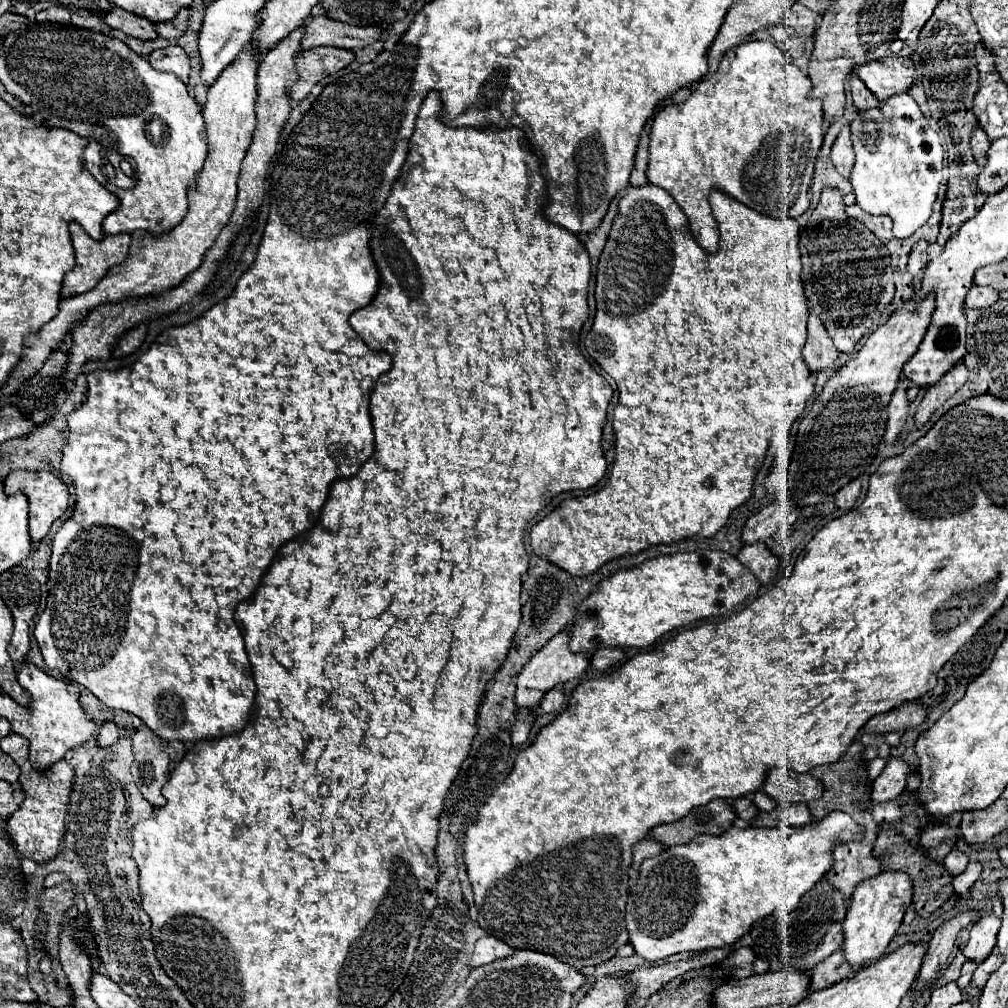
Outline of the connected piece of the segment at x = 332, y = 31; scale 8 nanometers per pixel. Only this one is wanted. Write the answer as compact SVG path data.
M325 15L309 17L305 21L305 37L303 49L313 47L341 47L341 49L357 49L375 43L381 39L383 29L371 25L347 25Z

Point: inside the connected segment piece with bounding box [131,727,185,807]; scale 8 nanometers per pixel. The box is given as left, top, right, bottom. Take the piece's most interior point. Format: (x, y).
(154, 759)

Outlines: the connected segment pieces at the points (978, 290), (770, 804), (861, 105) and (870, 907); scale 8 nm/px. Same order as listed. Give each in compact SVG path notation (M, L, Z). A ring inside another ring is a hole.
M973 285L971 291L967 293L965 309L983 309L983 307L991 307L995 301L999 301L999 297L1001 297L1001 293L999 293L997 289Z
M757 791L757 793L753 795L753 803L755 803L761 811L773 811L773 809L775 809L775 801L773 801L769 795L765 795L763 791Z
M851 75L851 95L857 109L871 109L871 107L881 105L857 75Z
M883 871L875 877L869 877L861 881L851 895L851 905L847 911L847 917L843 921L843 951L845 959L857 967L857 965L869 965L877 961L893 935L897 933L905 911L913 903L913 881L903 871Z

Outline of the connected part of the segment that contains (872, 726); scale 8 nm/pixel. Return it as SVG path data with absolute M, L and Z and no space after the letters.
M909 701L909 703L903 703L901 707L887 711L887 713L871 717L869 723L863 727L863 731L871 731L871 733L905 731L909 727L921 725L925 719L927 719L925 705L921 705L917 701Z

